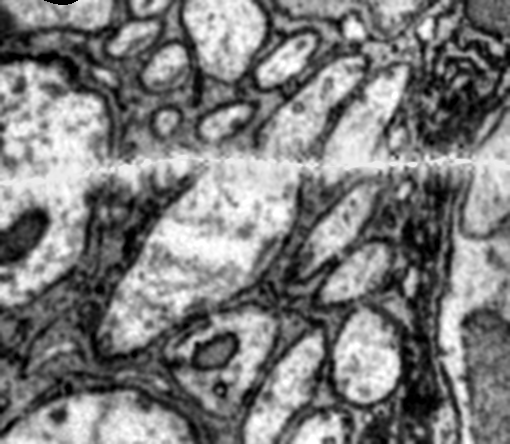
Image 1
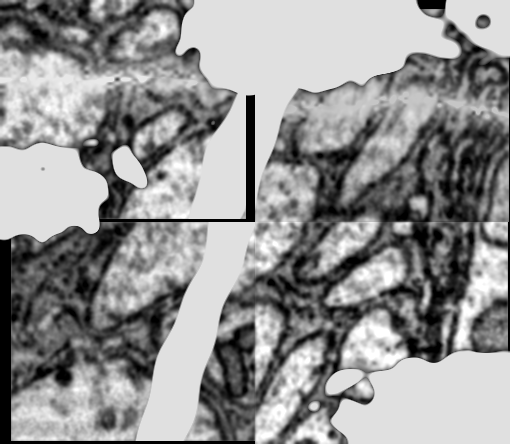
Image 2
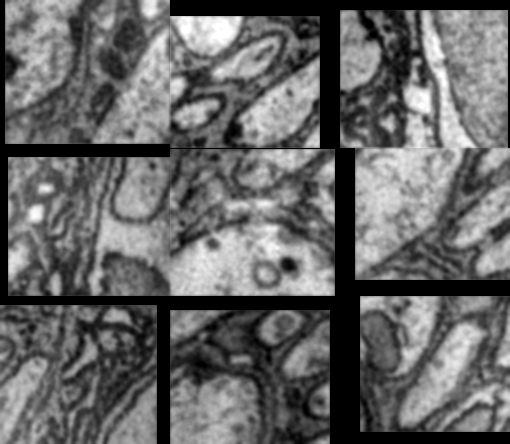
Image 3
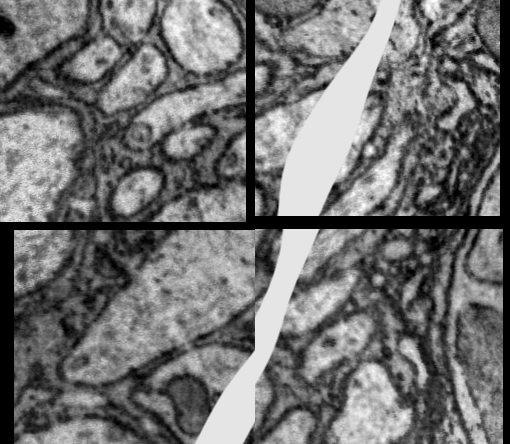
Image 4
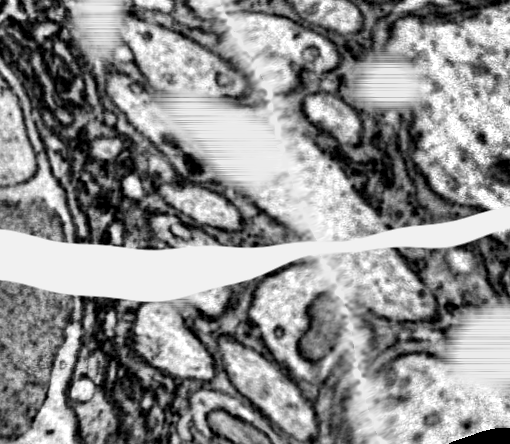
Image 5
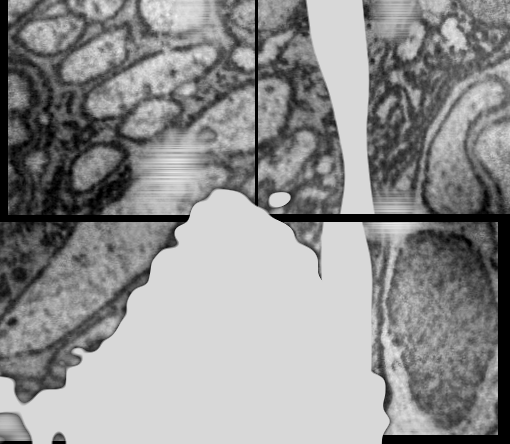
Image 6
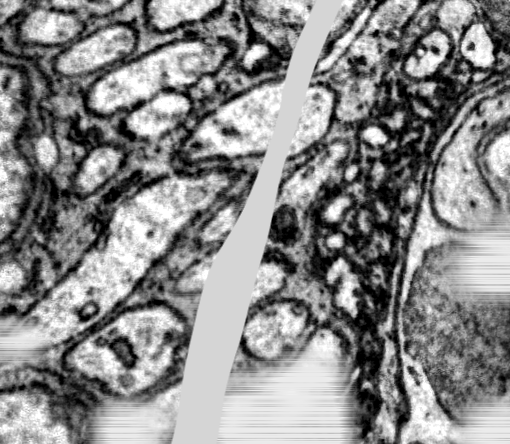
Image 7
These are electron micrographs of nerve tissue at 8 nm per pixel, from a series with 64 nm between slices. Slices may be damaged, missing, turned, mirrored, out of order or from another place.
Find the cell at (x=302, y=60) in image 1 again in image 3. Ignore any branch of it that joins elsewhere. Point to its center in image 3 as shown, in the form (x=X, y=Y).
(x=254, y=59)

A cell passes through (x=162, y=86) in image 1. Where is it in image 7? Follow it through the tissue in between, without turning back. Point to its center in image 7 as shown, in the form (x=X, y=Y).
(x=108, y=46)

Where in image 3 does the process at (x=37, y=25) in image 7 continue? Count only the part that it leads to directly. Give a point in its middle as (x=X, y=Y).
(x=285, y=322)

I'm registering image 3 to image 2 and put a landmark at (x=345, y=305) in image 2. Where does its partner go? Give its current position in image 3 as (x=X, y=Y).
(x=503, y=265)

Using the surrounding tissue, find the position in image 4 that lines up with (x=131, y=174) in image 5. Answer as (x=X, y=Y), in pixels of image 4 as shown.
(x=367, y=279)

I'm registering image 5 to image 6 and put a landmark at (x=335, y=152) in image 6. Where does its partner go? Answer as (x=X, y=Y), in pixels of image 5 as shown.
(x=99, y=104)

